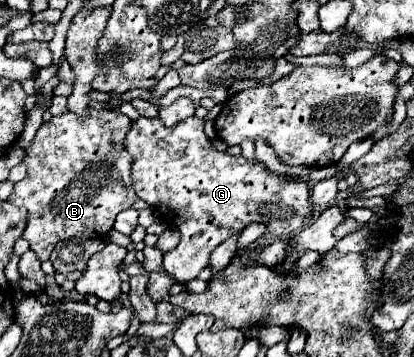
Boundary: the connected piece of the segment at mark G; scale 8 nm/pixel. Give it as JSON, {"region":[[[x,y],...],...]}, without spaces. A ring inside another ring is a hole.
{"region":[[[140,117],[138,121],[134,121],[124,143],[134,157],[132,185],[136,195],[144,199],[152,209],[156,209],[162,221],[176,225],[182,233],[178,247],[164,255],[164,269],[180,283],[188,283],[190,279],[198,277],[198,273],[208,265],[210,253],[222,241],[226,241],[230,235],[236,235],[252,221],[264,223],[268,227],[264,237],[270,239],[286,239],[310,223],[314,207],[310,205],[308,183],[290,181],[290,177],[286,175],[268,173],[266,167],[262,167],[260,163],[250,163],[242,155],[228,155],[228,159],[218,159],[218,153],[212,149],[210,139],[204,135],[204,119],[190,117],[182,123],[176,123],[174,127],[164,127],[158,117]]]}

